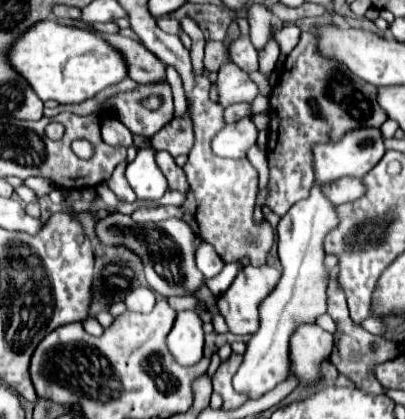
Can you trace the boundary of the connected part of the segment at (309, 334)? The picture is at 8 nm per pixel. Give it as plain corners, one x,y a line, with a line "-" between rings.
302,325
294,339
290,341
294,375
300,377
300,383
312,385
318,381
318,369
324,359
330,357
334,347
334,337
318,325

